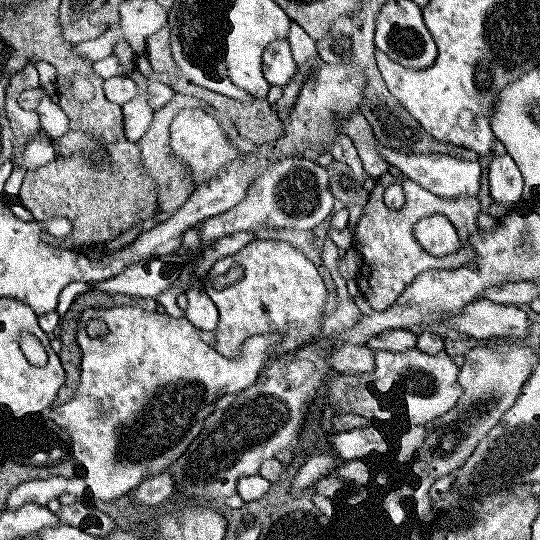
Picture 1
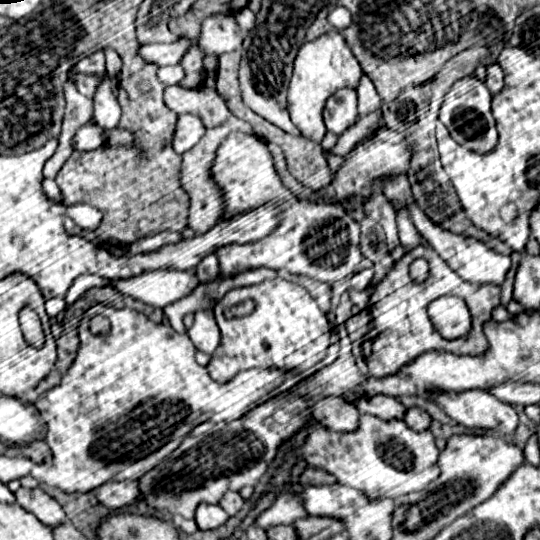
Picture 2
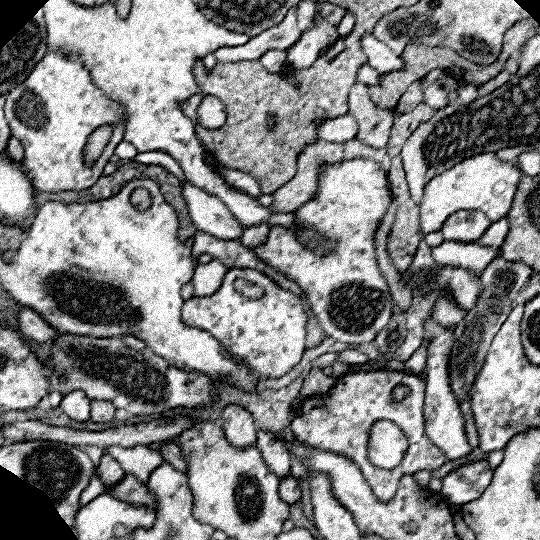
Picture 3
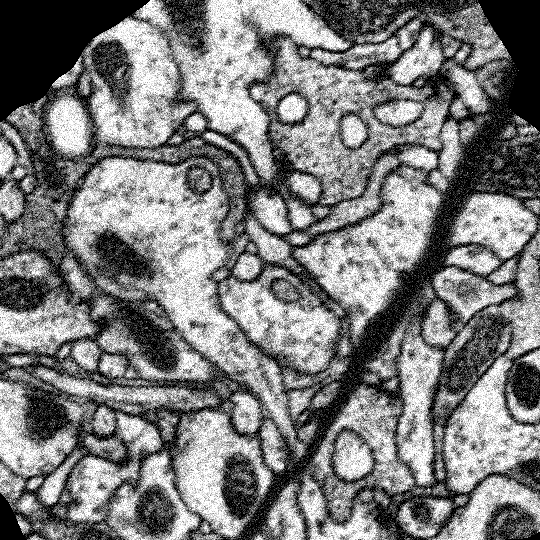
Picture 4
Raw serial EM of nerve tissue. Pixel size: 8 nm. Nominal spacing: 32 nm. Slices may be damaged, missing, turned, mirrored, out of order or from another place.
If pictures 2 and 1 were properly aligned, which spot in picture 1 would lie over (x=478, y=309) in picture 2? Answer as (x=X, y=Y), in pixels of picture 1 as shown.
(x=460, y=220)

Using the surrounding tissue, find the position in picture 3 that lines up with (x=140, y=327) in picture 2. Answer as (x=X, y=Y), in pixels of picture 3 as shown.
(x=168, y=229)

